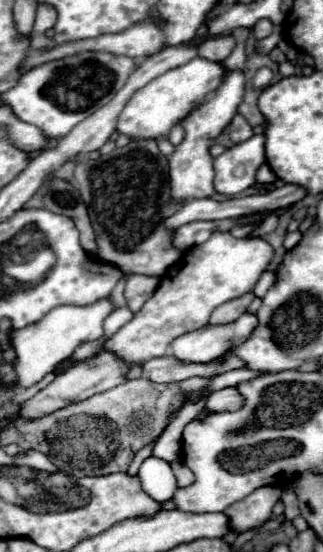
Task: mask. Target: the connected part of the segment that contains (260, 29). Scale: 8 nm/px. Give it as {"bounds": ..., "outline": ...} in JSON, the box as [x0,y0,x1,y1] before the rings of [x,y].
{"bounds":[252,18,272,40],"outline":[[[264,18],[264,20],[256,22],[256,26],[252,28],[252,32],[254,32],[254,36],[256,36],[258,40],[260,40],[260,38],[266,38],[266,36],[272,34],[272,22],[270,22],[268,18]]]}

